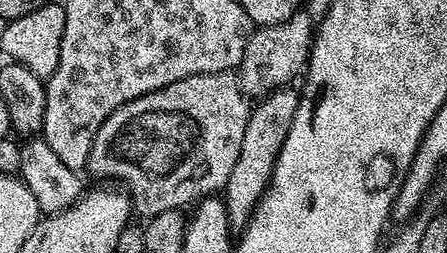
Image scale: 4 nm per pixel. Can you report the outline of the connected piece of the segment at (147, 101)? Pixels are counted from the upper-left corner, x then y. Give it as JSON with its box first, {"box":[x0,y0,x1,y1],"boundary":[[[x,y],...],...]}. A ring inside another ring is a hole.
{"box":[88,72,250,219],"boundary":[[[236,72],[204,73],[179,79],[179,83],[171,83],[159,91],[151,91],[147,95],[139,95],[139,99],[123,103],[123,107],[107,115],[91,143],[88,172],[106,177],[109,180],[106,182],[124,186],[132,208],[136,212],[138,209],[142,218],[148,219],[172,209],[184,210],[202,197],[224,190],[235,168],[235,159],[239,159],[239,147],[243,143],[243,131],[247,131],[250,108],[250,98],[242,89]]]}

